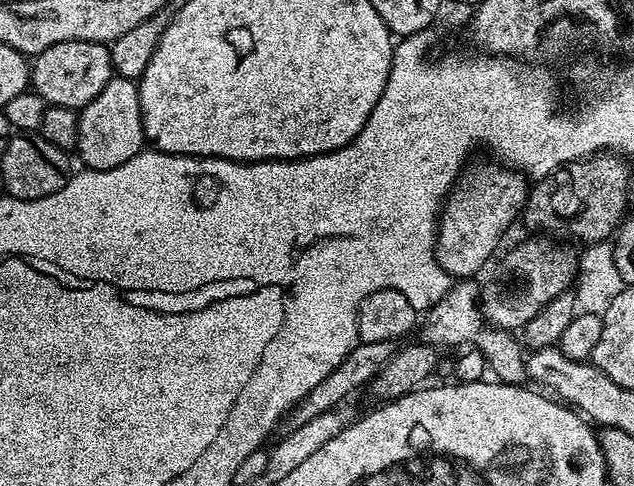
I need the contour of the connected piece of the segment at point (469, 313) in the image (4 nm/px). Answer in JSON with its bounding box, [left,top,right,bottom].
[421,278,527,384]

